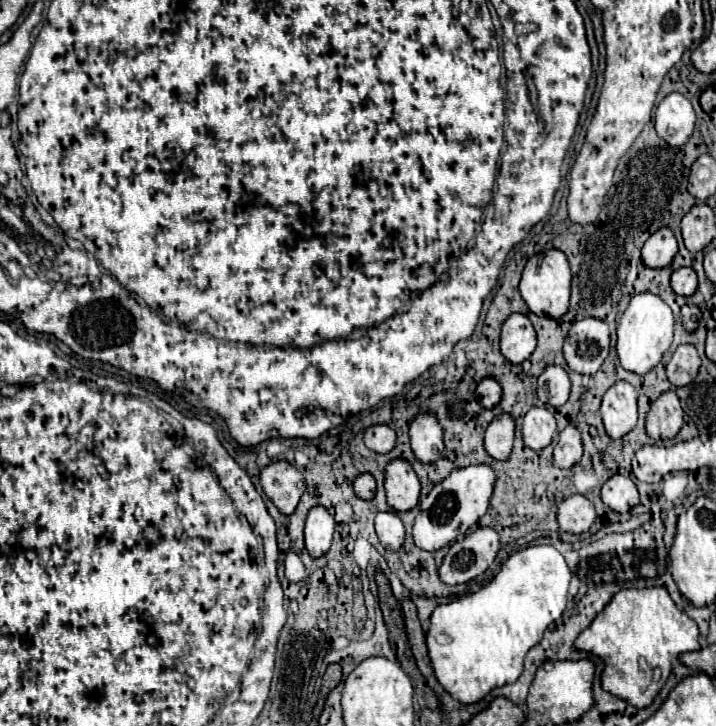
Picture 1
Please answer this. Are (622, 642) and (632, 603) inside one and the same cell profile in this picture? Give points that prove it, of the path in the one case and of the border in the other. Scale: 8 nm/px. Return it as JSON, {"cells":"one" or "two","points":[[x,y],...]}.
{"cells":"one","points":[[628,624]]}

